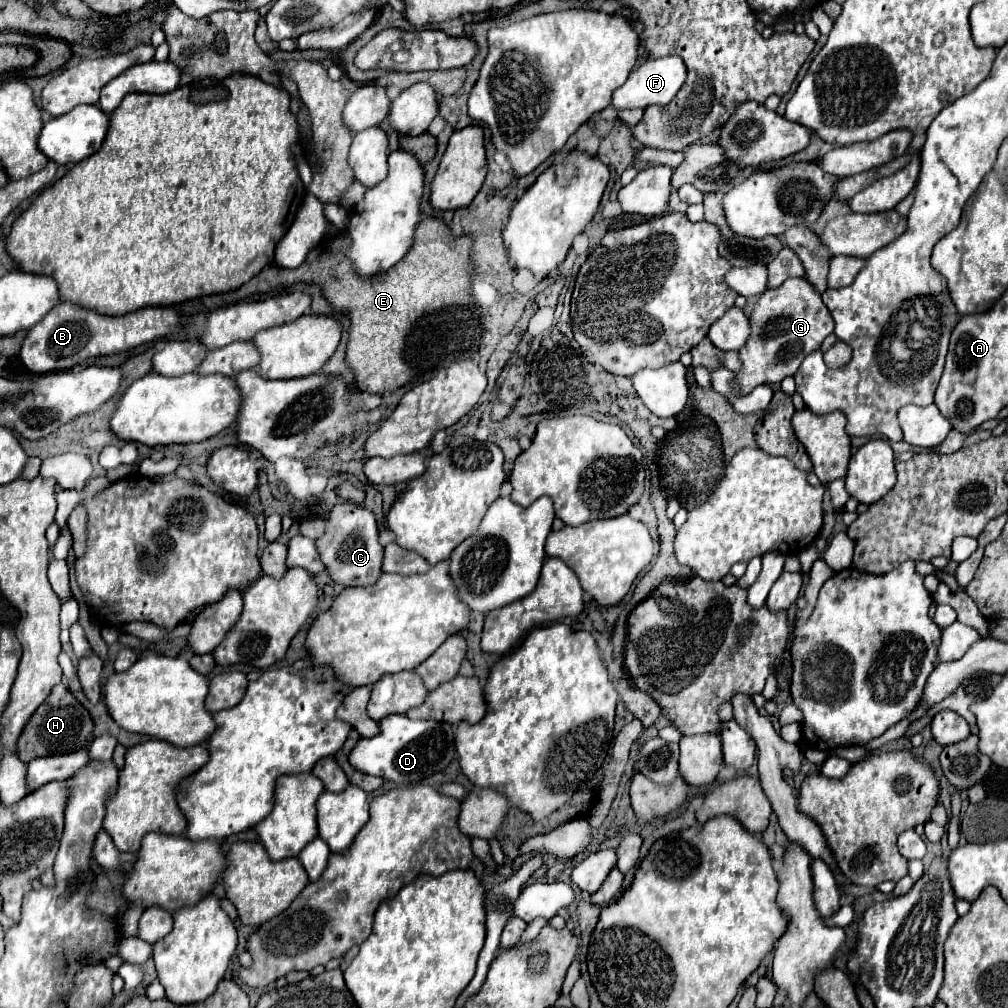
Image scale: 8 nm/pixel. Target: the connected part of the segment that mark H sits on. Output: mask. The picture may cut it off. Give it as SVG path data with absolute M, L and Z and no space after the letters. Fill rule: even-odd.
M56 684L52 688L52 694L44 700L44 706L40 706L36 714L32 714L32 722L24 726L24 734L20 736L20 746L16 746L16 754L22 762L30 762L32 758L38 758L38 756L62 754L82 746L90 746L92 728L94 724L90 714L78 704L78 700L72 696L72 692L64 684Z

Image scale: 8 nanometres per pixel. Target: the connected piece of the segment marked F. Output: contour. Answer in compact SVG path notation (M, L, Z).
M664 56L664 58L648 58L640 68L632 70L628 80L614 92L612 106L616 110L624 108L646 108L650 104L668 104L686 80L686 66L680 56Z

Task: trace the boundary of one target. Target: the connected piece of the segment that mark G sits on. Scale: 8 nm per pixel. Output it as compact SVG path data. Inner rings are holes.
M790 278L778 288L766 290L750 314L752 334L740 350L742 370L736 372L736 384L750 392L758 384L782 382L786 376L796 374L802 360L820 348L822 340L832 334L834 320L824 306L818 290L806 278Z

